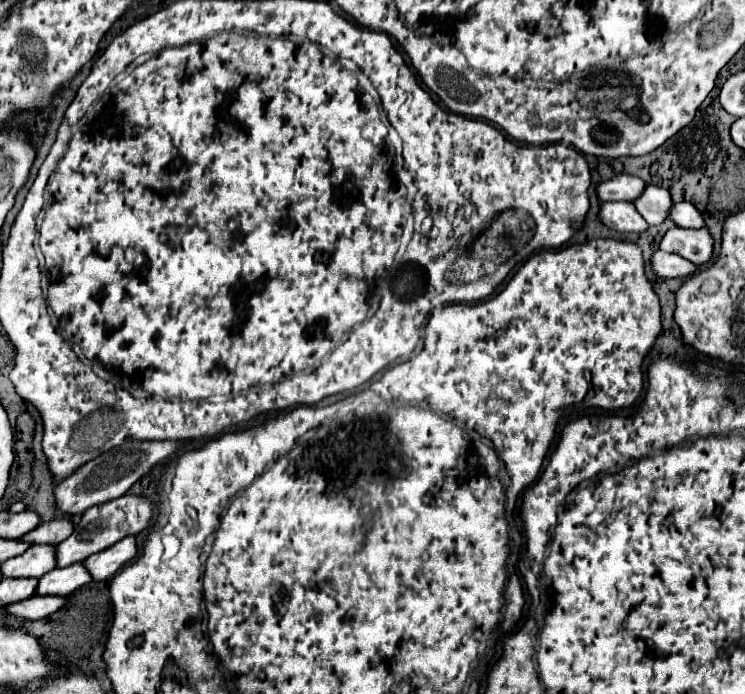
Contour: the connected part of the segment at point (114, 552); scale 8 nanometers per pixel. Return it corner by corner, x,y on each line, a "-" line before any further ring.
127,536
121,542
113,544
111,548
89,556
83,564
91,572
93,580
107,580
135,556
137,556
137,540
135,536

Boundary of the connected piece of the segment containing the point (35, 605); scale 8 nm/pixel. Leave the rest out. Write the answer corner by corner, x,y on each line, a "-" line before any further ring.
31,596
27,600
7,606
7,612
23,620
41,620
63,608
63,604
65,604
63,596

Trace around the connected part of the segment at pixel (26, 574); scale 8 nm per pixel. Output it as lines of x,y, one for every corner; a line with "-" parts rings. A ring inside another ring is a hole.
35,544
25,554
1,564
5,578
41,578
57,566
55,544

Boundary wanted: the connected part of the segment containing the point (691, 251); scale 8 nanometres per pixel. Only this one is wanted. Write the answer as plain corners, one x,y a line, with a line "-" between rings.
671,228
661,240
661,250
679,254
689,262
701,266
713,258
713,238
707,228
701,230

